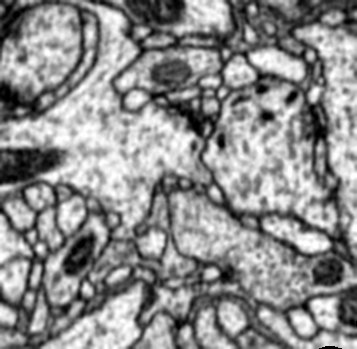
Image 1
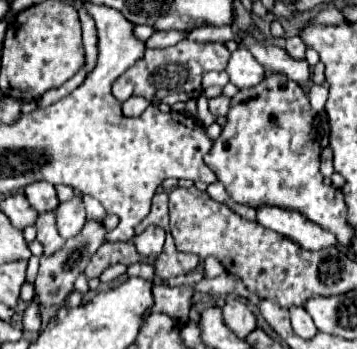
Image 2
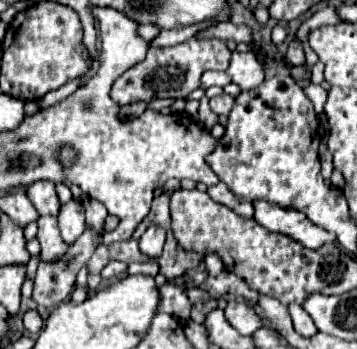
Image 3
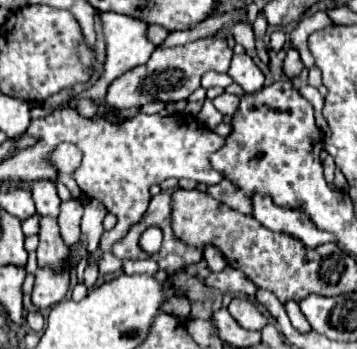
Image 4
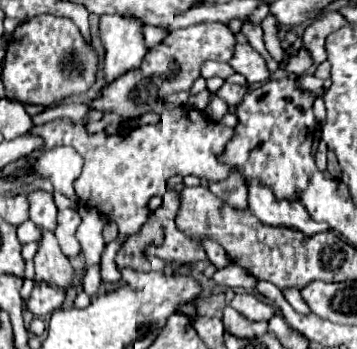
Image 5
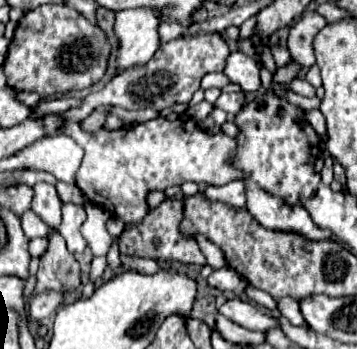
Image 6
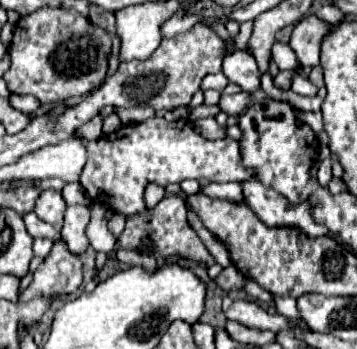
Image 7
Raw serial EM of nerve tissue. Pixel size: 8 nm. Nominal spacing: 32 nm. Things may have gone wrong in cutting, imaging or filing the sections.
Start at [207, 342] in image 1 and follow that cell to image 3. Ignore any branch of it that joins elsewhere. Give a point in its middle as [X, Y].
[220, 334]

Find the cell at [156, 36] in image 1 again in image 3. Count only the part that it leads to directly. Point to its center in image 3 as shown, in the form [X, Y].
[166, 38]

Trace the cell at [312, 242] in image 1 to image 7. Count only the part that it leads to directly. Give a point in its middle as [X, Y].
[273, 209]

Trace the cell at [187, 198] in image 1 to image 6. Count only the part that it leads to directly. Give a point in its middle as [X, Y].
[277, 262]

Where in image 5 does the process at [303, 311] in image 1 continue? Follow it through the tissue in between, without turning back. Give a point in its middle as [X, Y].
[294, 297]

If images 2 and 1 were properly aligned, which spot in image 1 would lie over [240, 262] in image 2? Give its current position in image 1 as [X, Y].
[239, 266]

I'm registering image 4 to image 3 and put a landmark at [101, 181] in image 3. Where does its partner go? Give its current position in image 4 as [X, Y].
[99, 180]

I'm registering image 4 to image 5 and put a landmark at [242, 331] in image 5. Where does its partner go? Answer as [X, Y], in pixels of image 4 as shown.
[239, 337]

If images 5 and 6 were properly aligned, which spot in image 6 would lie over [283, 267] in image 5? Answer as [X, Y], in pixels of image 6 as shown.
[282, 277]

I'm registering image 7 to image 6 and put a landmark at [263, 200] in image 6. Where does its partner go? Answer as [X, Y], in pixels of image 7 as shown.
[263, 199]

